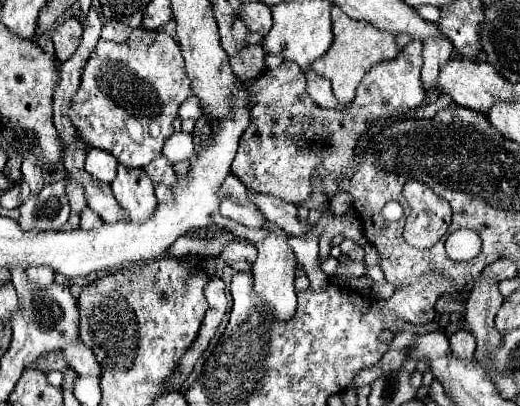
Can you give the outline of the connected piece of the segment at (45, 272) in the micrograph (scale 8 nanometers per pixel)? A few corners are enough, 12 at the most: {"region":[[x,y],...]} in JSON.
{"region":[[49,266],[27,268],[31,284],[43,290],[53,282]]}

